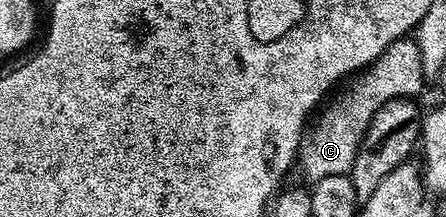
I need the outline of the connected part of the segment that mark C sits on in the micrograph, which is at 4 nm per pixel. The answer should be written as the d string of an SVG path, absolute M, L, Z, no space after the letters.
M405 38L390 42L390 46L386 46L380 57L363 69L352 82L353 84L332 105L329 103L315 117L316 125L314 120L300 141L298 164L299 167L304 167L305 174L310 178L309 181L349 175L373 114L391 100L419 97L418 94L426 83L426 77L421 68L421 58L415 39Z

